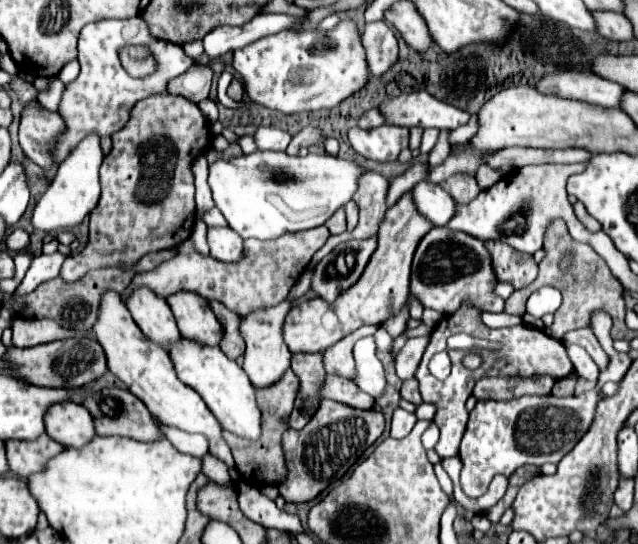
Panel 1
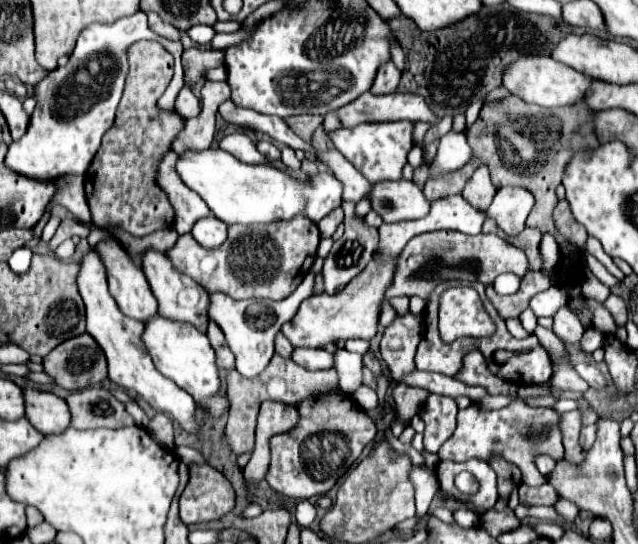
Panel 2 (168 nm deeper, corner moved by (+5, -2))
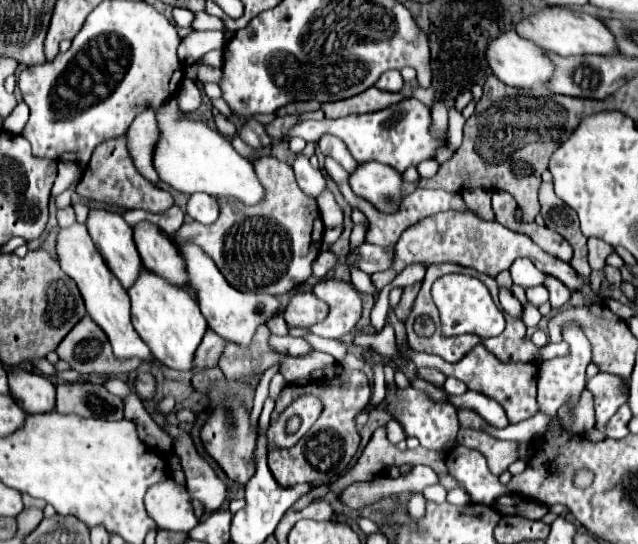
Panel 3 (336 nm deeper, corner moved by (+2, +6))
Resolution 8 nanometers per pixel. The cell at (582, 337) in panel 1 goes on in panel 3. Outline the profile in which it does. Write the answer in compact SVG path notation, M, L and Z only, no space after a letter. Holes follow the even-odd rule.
M546 276L544 286L548 286L548 290L550 290L550 304L554 308L560 308L570 300L570 290L560 280L556 280L554 276Z

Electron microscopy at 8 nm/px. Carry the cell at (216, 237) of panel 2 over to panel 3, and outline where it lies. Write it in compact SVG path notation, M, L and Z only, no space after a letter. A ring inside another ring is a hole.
M196 192L190 196L188 204L186 204L186 212L192 220L200 222L200 224L214 224L218 212L218 202L214 196L208 196L204 192Z

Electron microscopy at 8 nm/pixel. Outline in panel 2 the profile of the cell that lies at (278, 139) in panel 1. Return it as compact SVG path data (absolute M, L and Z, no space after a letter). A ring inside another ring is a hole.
M283 146L283 150L281 150L281 160L283 160L283 164L287 166L287 168L291 168L291 170L299 170L299 166L301 166L301 162L297 160L297 156L295 156L295 150L293 148L289 148L289 146Z

